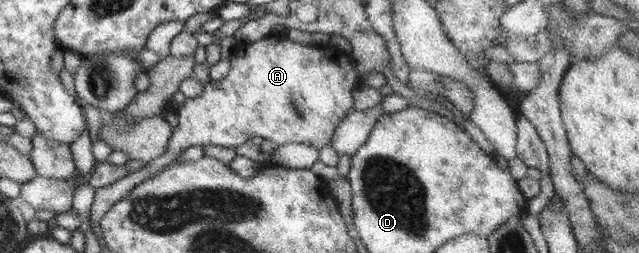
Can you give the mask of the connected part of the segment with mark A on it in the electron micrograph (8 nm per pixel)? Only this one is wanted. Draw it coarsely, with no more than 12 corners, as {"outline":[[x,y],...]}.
{"outline":[[265,37],[178,111],[164,154],[113,204],[192,146],[332,143],[359,76],[334,46]]}

